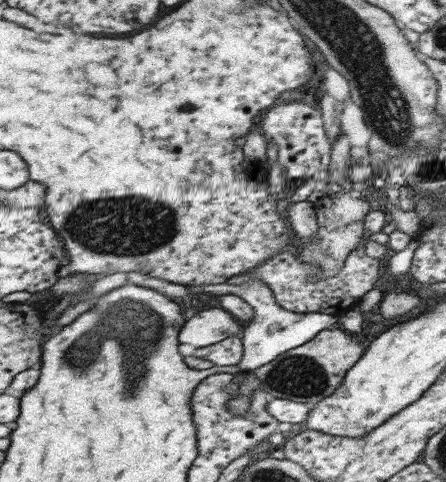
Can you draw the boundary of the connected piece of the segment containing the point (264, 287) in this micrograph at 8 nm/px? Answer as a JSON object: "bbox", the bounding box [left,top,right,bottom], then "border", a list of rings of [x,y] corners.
{"bbox":[190,278,340,372],"border":[[[257,278],[255,280],[248,280],[245,284],[239,284],[239,286],[231,286],[231,284],[226,283],[211,284],[209,286],[191,287],[190,291],[193,296],[199,293],[207,293],[213,297],[236,294],[244,298],[255,309],[255,318],[244,325],[244,329],[240,334],[244,342],[244,355],[242,361],[238,364],[240,372],[254,372],[258,368],[273,362],[281,354],[289,352],[289,350],[293,350],[293,348],[297,348],[301,344],[305,344],[319,331],[325,330],[340,321],[339,317],[329,314],[317,312],[297,313],[281,308],[277,304],[273,289],[269,287],[269,284],[265,284],[263,280],[257,280]]]}

